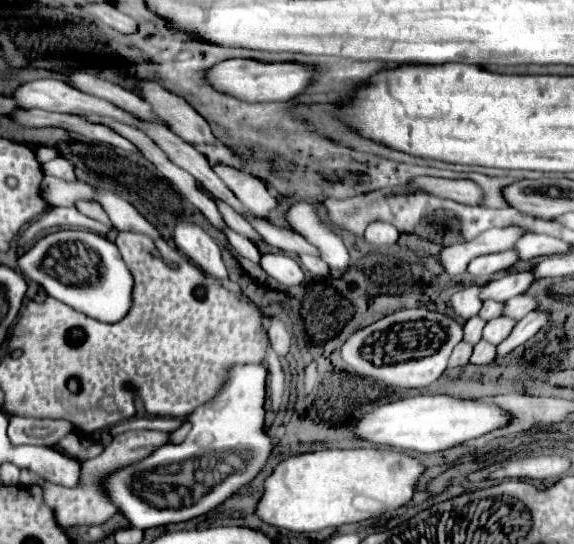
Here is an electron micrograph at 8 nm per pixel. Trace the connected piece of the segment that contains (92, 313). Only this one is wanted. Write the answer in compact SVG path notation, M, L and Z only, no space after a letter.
M60 230L38 240L34 248L20 258L20 262L32 266L34 282L44 286L52 298L94 320L114 324L132 308L132 272L124 264L116 244L106 236L86 230Z

